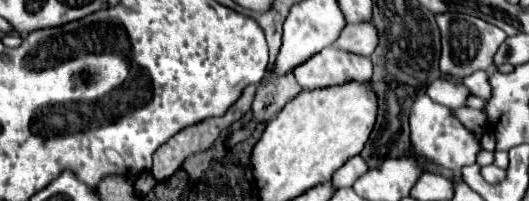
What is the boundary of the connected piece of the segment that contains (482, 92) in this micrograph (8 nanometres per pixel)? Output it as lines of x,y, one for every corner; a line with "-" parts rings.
479,70
471,76
467,76
467,80
463,80
463,84
479,98
483,100
489,100
491,98
491,84
489,84
489,72
485,70

